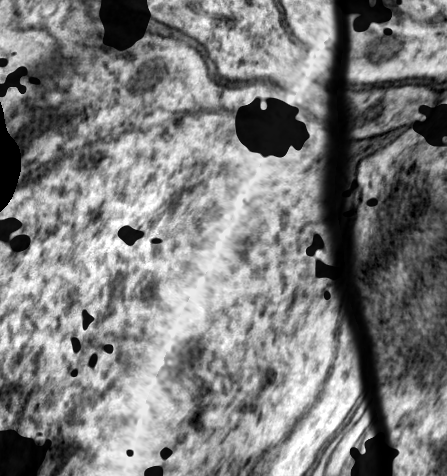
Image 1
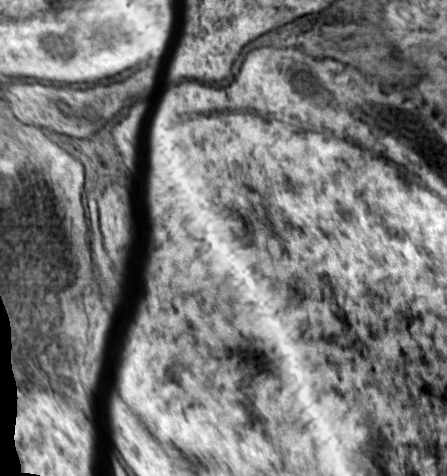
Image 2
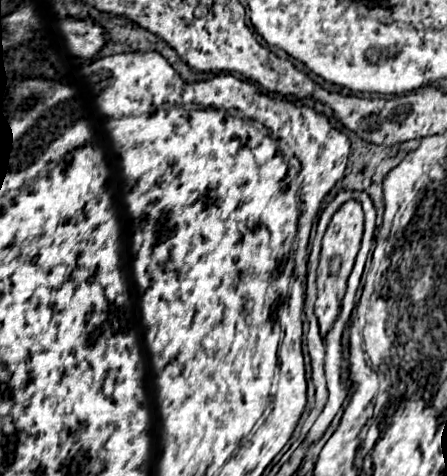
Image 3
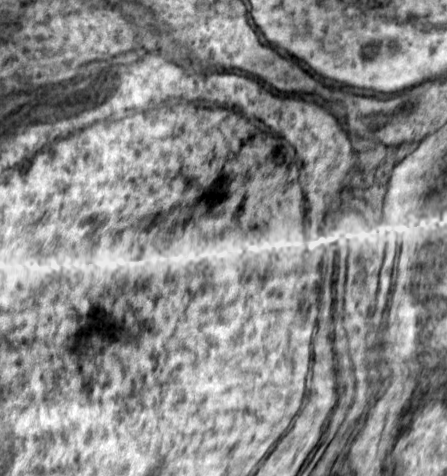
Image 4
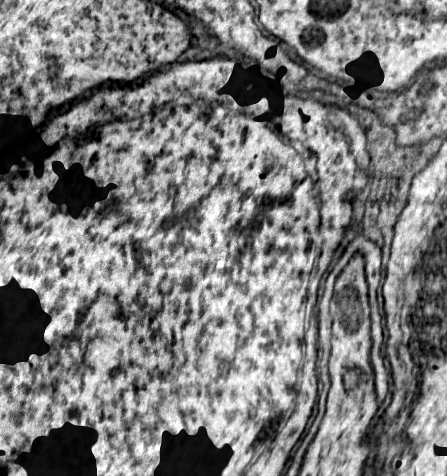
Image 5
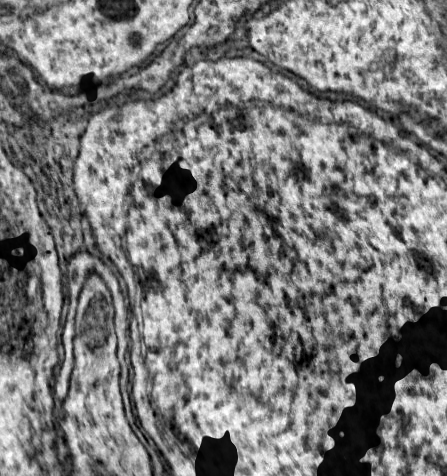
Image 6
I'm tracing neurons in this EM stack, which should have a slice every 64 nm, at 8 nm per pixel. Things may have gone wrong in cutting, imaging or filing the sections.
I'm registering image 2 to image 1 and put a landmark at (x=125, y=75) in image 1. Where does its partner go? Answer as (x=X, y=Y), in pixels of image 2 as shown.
(x=323, y=77)

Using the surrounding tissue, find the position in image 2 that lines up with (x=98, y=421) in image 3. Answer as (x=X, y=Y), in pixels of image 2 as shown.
(x=359, y=433)

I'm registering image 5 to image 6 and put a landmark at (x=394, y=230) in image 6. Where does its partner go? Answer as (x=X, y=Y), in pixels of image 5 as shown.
(x=52, y=230)

